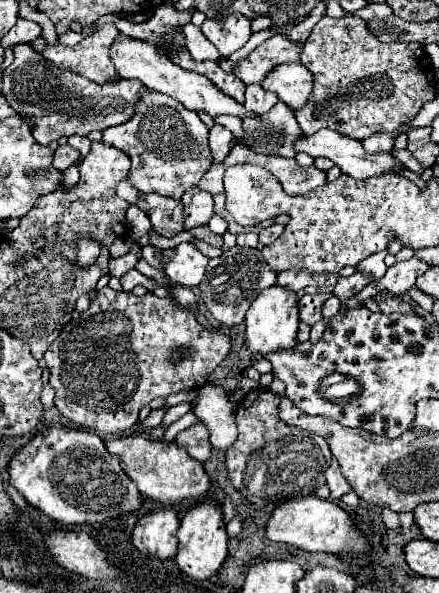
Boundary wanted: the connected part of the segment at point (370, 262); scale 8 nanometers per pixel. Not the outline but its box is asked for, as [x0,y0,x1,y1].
[358,251,388,279]

